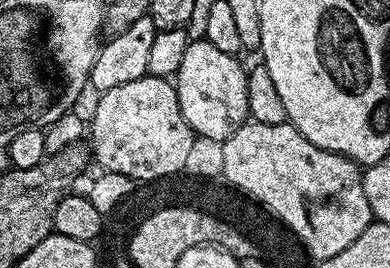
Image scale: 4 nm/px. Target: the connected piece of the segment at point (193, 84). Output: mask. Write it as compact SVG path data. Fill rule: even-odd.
M192 42L182 57L182 66L174 83L178 106L197 137L223 142L237 132L249 119L245 65L236 65L236 56L220 52L218 46L207 42Z

